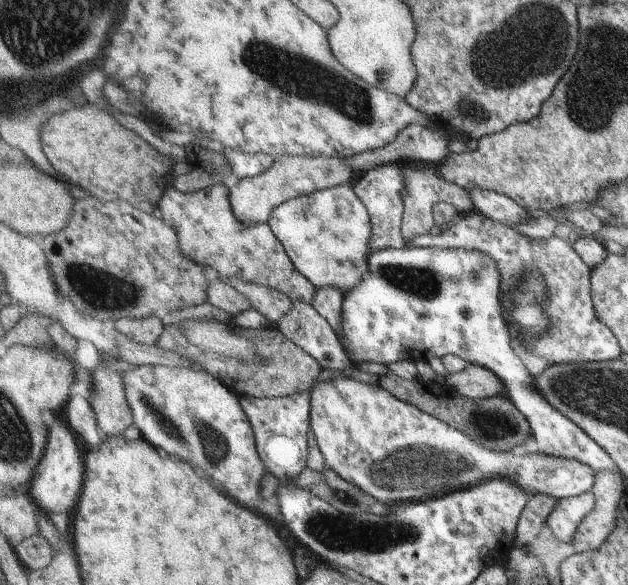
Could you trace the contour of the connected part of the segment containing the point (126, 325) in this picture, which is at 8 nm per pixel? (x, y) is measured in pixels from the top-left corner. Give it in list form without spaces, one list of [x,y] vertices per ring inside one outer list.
[[[158,314],[149,318],[124,318],[118,322],[120,332],[128,334],[130,340],[157,346],[159,338],[164,334],[163,317]]]

